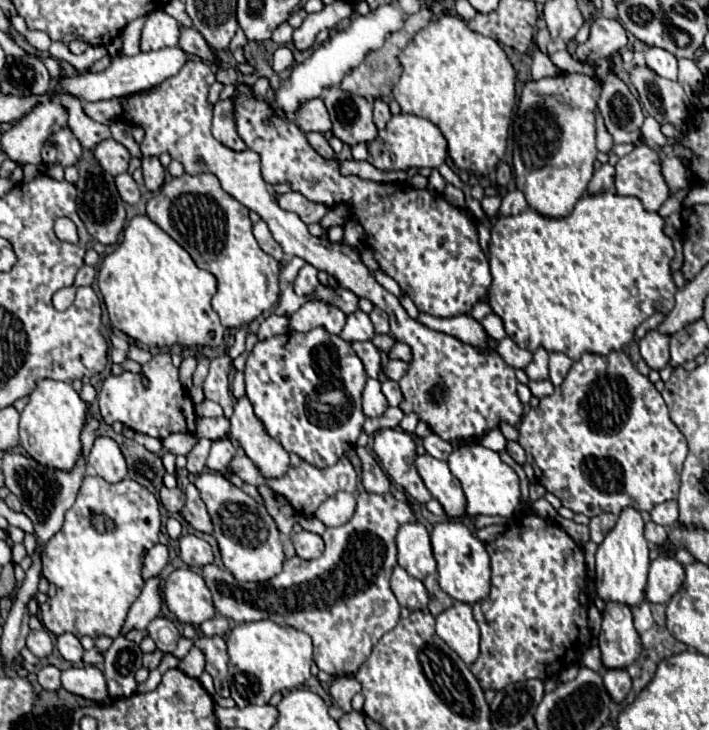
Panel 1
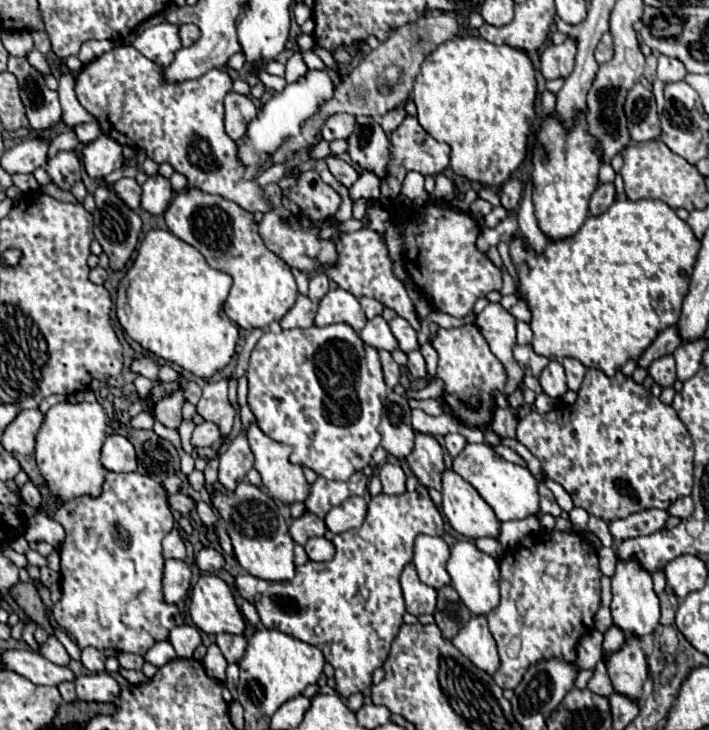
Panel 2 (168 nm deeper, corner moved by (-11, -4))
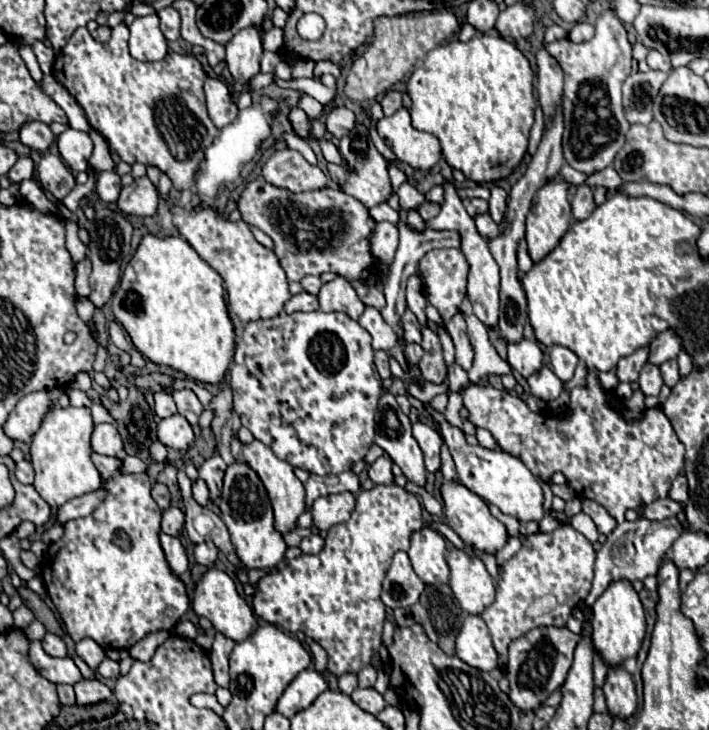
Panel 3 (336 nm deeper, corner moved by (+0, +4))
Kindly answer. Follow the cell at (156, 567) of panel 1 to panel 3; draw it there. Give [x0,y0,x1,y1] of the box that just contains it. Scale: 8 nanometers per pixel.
[160,507,184,537]

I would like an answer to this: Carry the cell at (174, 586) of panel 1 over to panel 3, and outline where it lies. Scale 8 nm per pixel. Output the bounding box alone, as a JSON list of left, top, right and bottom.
[192,569,256,641]

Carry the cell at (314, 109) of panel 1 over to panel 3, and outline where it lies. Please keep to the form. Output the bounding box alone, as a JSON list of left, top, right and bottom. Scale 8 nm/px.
[326,107,356,139]

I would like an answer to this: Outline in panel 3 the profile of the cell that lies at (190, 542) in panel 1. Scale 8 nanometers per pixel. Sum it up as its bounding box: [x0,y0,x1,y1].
[194,543,218,567]

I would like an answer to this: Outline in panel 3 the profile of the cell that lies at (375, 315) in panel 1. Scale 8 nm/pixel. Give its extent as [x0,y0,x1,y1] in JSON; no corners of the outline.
[402,309,422,343]

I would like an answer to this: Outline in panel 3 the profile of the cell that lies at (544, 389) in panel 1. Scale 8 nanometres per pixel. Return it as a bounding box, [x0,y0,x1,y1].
[460,297,512,383]

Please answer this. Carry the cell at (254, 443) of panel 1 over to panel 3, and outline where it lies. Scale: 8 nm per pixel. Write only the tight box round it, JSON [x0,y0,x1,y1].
[242,441,304,533]

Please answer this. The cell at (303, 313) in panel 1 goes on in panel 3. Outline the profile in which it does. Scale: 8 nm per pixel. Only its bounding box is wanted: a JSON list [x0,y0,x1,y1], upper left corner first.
[318,277,364,319]

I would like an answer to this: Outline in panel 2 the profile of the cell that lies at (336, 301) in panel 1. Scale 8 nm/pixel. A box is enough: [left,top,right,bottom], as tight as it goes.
[361,297,385,319]

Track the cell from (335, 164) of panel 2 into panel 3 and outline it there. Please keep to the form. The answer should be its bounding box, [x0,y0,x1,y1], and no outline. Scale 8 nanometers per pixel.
[328,163,348,185]

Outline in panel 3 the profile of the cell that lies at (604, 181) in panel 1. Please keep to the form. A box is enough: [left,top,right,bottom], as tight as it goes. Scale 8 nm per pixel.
[572,185,596,219]

